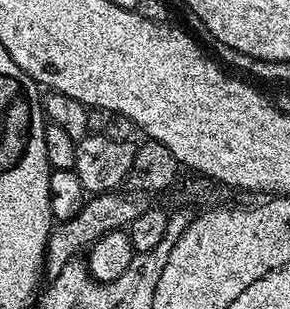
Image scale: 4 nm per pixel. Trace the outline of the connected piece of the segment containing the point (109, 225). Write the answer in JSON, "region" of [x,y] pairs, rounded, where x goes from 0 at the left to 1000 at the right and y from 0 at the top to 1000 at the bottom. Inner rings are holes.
{"region":[[[379,615],[369,628],[321,628],[290,650],[283,673],[252,699],[252,712],[224,712],[200,722],[179,741],[162,780],[162,828],[155,874],[166,890],[186,893],[238,854],[238,841],[317,796],[348,764],[362,764],[393,744],[438,744],[514,673],[510,631],[490,621],[434,621]]]}

